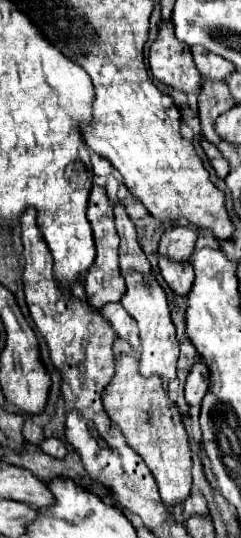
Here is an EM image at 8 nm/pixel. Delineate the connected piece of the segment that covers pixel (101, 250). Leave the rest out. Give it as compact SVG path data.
M94 185L90 191L90 199L88 199L88 221L92 225L94 231L94 241L96 241L96 261L90 267L90 271L84 275L84 289L88 295L88 303L94 309L102 309L108 303L120 303L124 297L124 279L120 275L118 269L118 233L114 229L114 211L112 211L112 203L106 197L104 187Z

